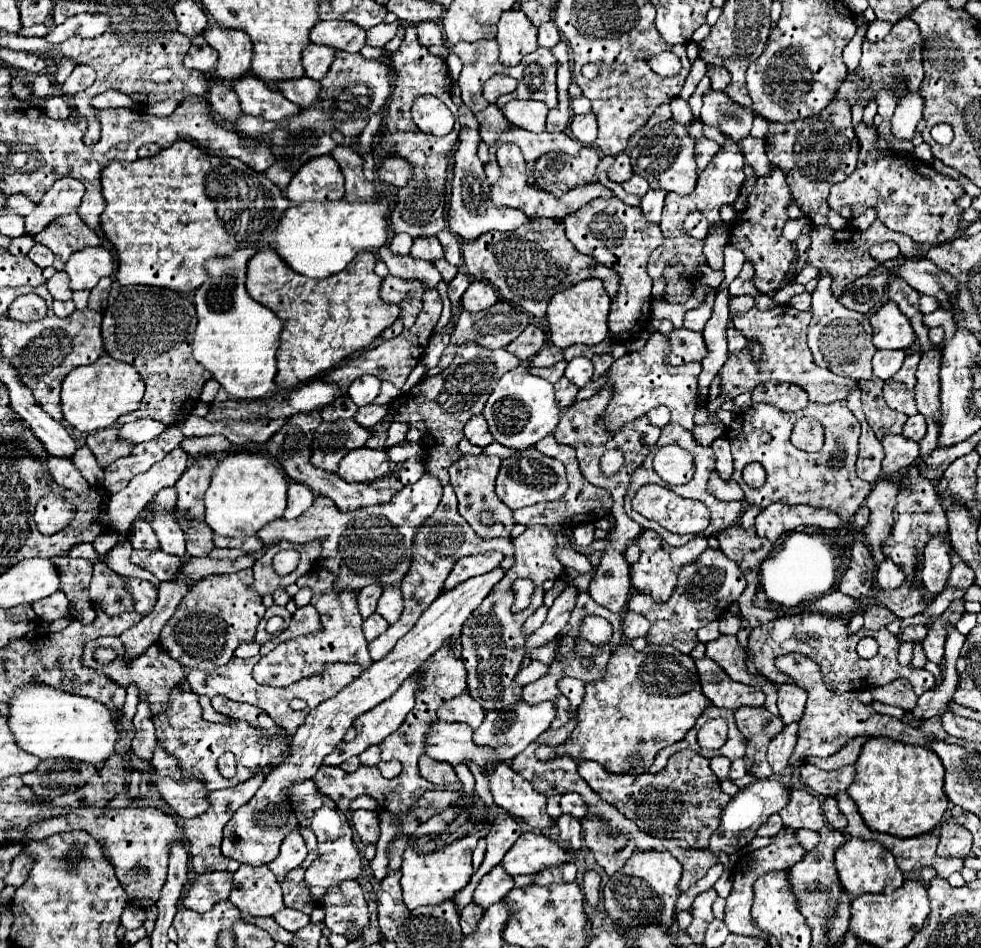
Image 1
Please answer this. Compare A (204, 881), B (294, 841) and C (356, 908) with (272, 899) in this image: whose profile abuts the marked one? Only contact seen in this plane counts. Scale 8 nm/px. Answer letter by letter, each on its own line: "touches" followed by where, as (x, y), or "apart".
A: touches (232, 885)
B: touches (270, 871)
C: apart

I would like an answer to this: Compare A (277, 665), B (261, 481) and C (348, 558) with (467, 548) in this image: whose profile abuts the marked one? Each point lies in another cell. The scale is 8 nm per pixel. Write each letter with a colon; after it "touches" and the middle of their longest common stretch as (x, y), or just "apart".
A: touches (369, 652)
B: apart
C: touches (417, 532)

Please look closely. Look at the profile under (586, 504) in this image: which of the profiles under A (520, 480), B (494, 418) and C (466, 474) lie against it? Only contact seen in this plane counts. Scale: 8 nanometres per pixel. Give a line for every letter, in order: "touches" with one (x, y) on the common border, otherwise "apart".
A: touches (566, 479)
B: touches (543, 438)
C: touches (514, 517)

